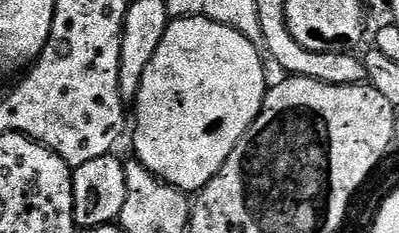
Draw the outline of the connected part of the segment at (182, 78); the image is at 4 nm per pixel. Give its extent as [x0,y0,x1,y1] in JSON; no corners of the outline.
[132,18,268,192]

